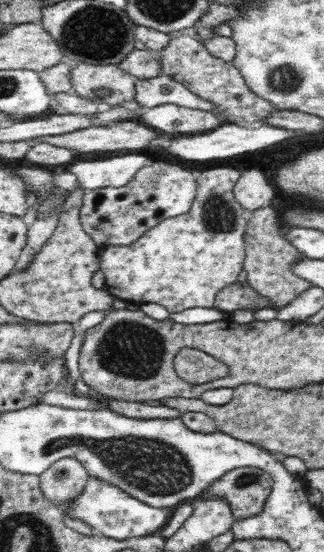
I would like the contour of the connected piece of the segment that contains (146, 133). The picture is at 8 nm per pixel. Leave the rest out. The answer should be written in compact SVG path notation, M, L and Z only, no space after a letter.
M123 121L108 127L81 129L62 135L46 135L36 140L69 150L76 149L80 153L108 153L122 149L144 149L152 139L160 135L160 132L140 121Z

